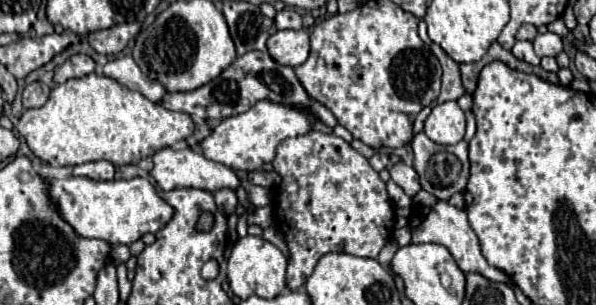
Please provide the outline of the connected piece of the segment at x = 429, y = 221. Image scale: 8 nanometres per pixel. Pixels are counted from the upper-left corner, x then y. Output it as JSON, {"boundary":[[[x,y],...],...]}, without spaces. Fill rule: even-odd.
{"boundary":[[[442,200],[438,204],[430,206],[430,208],[426,208],[426,206],[414,206],[414,212],[410,216],[410,230],[412,230],[412,242],[414,244],[434,242],[434,244],[446,246],[452,252],[452,256],[458,262],[458,266],[460,266],[462,272],[466,272],[466,274],[468,272],[478,272],[478,274],[482,274],[482,276],[486,276],[486,278],[490,278],[494,282],[510,282],[510,278],[506,276],[506,272],[490,266],[486,262],[486,258],[482,256],[482,252],[480,252],[480,240],[474,234],[474,230],[470,228],[464,210],[460,210],[456,206],[450,206],[448,202],[442,202]]]}

